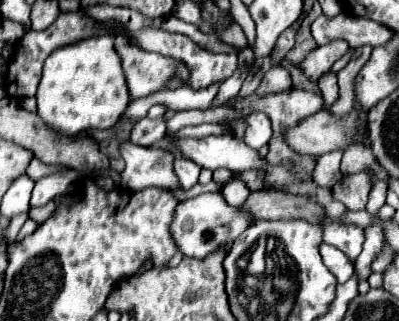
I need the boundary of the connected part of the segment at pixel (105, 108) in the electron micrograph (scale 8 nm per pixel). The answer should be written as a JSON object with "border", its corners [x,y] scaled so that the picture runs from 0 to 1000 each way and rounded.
{"border":[[[236,112],[135,156],[110,187],[90,312],[105,380],[155,424],[185,424],[221,399],[286,393],[326,318],[286,125],[276,112]]]}

